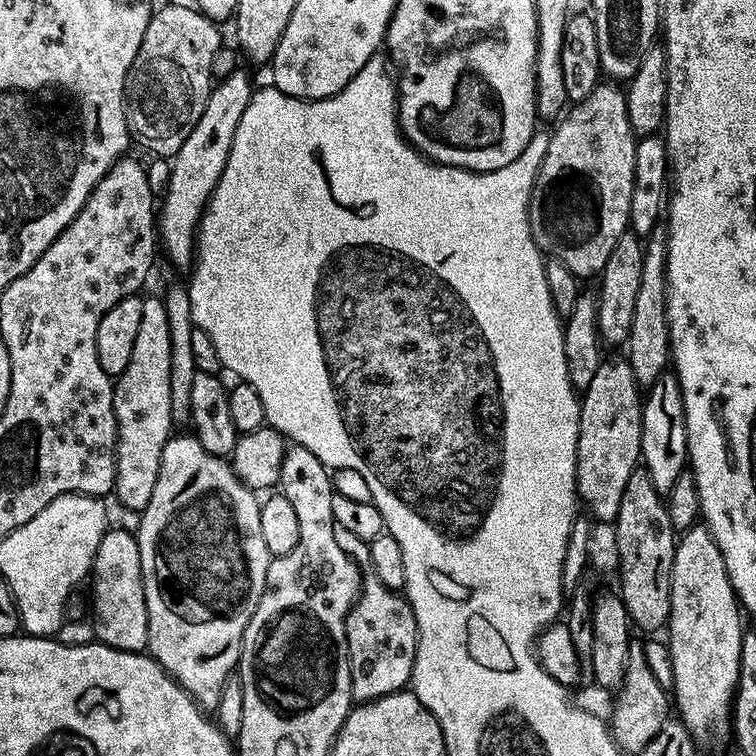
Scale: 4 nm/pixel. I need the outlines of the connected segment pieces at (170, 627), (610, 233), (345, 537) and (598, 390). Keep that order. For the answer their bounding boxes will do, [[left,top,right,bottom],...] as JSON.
[[135,434,273,710],[528,82,638,278],[334,524,416,704],[576,359,643,521]]

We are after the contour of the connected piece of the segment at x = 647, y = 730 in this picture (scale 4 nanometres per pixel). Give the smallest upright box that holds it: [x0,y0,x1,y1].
[610,642,670,754]

